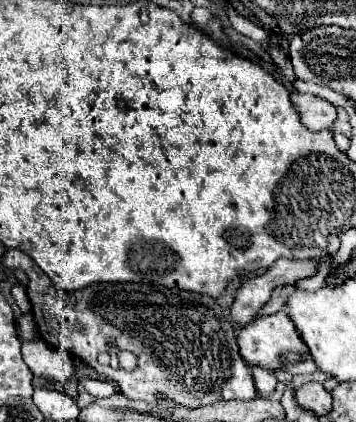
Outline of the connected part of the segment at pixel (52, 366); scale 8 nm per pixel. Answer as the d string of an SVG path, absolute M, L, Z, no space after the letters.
M36 339L22 343L24 361L36 377L50 377L60 383L68 383L70 379L74 379L76 371L70 355L58 349L54 349L54 355L38 355L38 353L40 353L40 345Z

